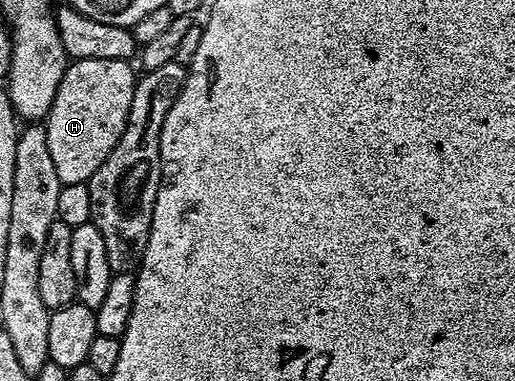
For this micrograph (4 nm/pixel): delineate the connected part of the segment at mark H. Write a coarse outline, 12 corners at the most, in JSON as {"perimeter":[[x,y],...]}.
{"perimeter":[[69,61],[43,123],[61,186],[114,152],[137,71]]}

